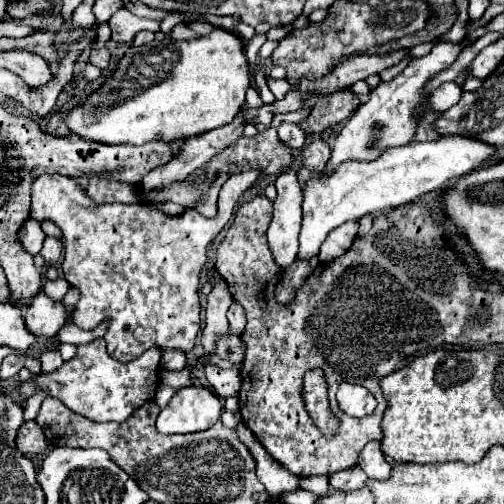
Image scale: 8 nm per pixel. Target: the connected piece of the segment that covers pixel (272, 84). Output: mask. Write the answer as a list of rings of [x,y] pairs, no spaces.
[[[266,75],[266,85],[270,87],[270,91],[274,93],[276,99],[282,99],[290,89],[290,83],[286,79],[272,79],[270,75]]]

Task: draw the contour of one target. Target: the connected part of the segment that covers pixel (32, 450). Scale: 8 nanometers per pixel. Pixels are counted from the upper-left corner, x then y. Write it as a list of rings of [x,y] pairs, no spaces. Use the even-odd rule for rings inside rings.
[[[26,421],[16,435],[16,447],[24,455],[42,455],[48,449],[48,443],[40,427],[34,421]]]

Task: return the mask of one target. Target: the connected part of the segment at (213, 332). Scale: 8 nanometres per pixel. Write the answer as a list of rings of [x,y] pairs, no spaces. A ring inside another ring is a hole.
[[[210,267],[212,279],[214,279],[214,289],[208,295],[206,301],[206,327],[202,331],[202,347],[206,355],[212,355],[216,349],[216,341],[220,337],[230,335],[230,327],[228,327],[228,319],[226,319],[226,311],[232,303],[232,295],[226,287],[224,281],[220,281],[222,277],[216,273],[214,267]]]

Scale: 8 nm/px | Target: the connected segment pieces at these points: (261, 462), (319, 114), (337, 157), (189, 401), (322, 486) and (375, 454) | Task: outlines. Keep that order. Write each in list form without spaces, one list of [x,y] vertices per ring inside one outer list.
[[[236,427],[236,431],[240,433],[240,439],[244,439],[244,445],[250,447],[252,455],[256,455],[256,473],[260,475],[260,481],[268,487],[270,495],[280,495],[280,491],[292,491],[298,487],[298,477],[276,463],[258,443],[256,435],[248,431],[248,427]]]
[[[338,91],[332,95],[312,95],[304,101],[304,105],[312,105],[314,109],[312,115],[304,123],[300,123],[300,127],[304,127],[308,135],[312,135],[350,117],[352,111],[360,105],[360,99],[350,91]]]
[[[440,41],[438,45],[434,45],[434,49],[426,57],[410,59],[408,65],[404,67],[404,71],[398,73],[392,81],[380,83],[376,89],[372,89],[368,101],[356,109],[356,113],[350,117],[350,121],[338,133],[334,147],[332,147],[332,157],[326,165],[326,171],[332,171],[332,167],[338,167],[338,163],[344,163],[348,159],[374,161],[384,149],[410,143],[414,137],[414,131],[418,127],[418,119],[420,119],[420,115],[416,117],[416,105],[426,101],[426,97],[420,95],[420,91],[424,89],[424,83],[430,77],[434,77],[436,73],[440,73],[442,69],[450,67],[458,59],[462,49],[464,47],[460,43]]]
[[[188,385],[176,391],[160,411],[156,427],[164,435],[196,433],[210,429],[222,413],[220,399],[202,385]]]
[[[318,475],[318,477],[302,477],[300,479],[300,487],[302,489],[308,489],[316,495],[328,495],[330,493],[330,483],[328,483],[328,477],[326,475]]]
[[[370,441],[364,445],[364,449],[358,455],[358,465],[366,471],[370,479],[388,479],[392,465],[386,461],[380,443]]]

